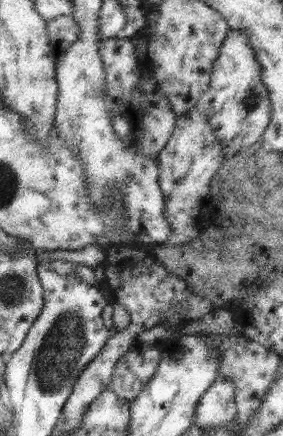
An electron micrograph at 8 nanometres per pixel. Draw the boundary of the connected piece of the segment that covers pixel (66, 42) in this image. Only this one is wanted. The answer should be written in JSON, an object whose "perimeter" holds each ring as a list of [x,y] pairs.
{"perimeter":[[[61,16],[58,19],[51,19],[47,23],[47,35],[49,44],[52,47],[51,57],[54,63],[58,63],[60,54],[63,54],[76,43],[76,39],[80,37],[80,28],[76,24],[76,19],[71,16]]]}

